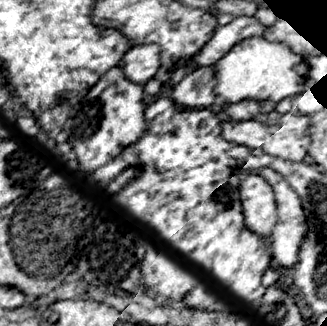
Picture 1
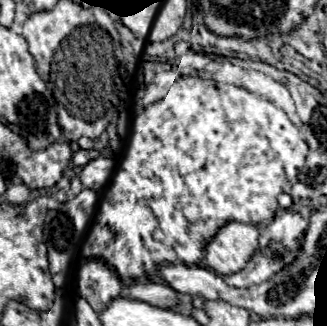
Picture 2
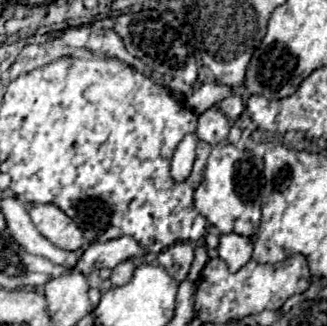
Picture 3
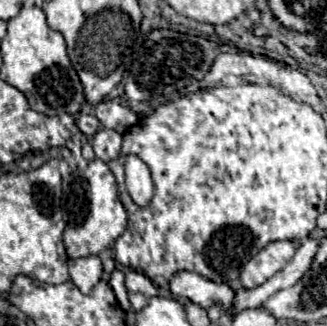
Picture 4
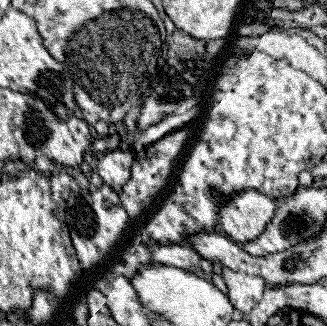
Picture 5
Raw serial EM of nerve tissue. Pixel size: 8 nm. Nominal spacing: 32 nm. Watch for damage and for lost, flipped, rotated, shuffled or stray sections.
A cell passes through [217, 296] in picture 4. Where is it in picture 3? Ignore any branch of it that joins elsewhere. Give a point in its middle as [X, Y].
[107, 255]

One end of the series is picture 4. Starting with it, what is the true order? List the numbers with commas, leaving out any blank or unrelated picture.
4, 3, 1, 2, 5

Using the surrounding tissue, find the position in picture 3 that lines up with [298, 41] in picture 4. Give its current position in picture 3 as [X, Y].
[35, 9]

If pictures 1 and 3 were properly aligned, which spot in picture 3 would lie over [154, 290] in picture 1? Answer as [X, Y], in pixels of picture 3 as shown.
[98, 57]

